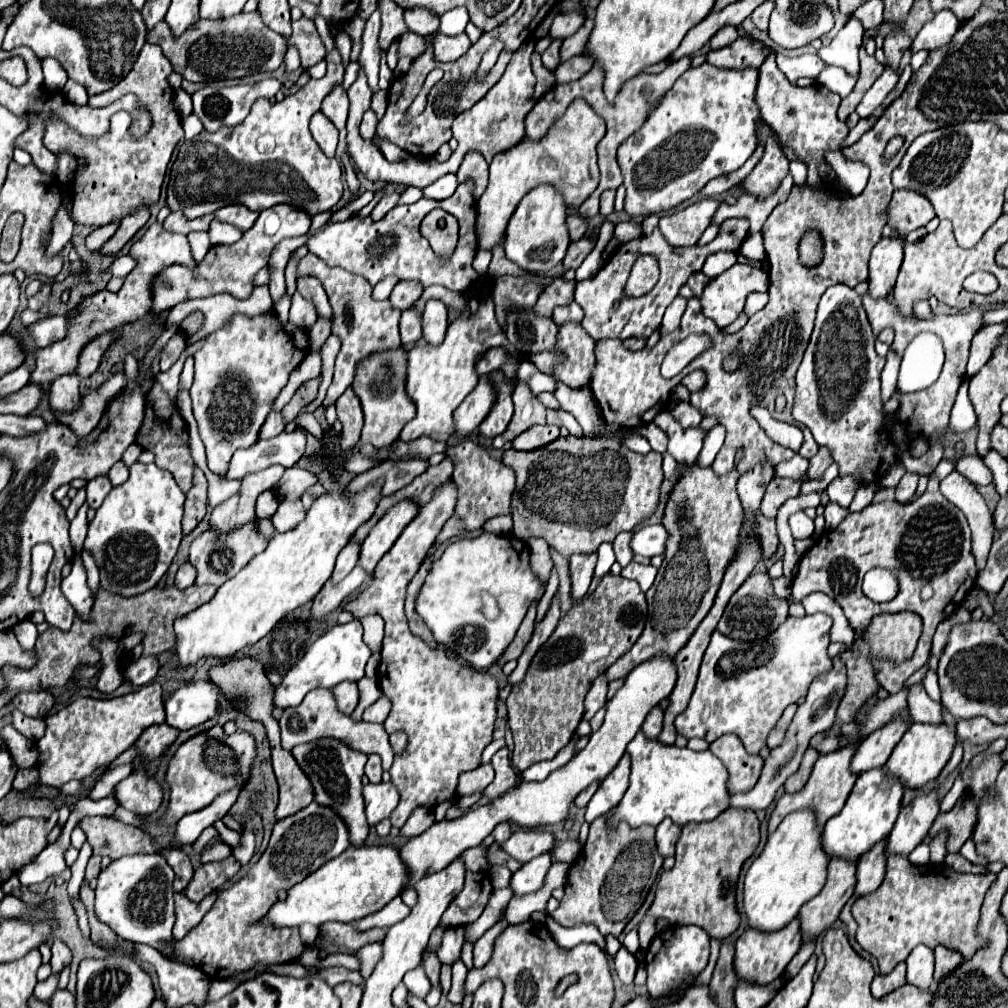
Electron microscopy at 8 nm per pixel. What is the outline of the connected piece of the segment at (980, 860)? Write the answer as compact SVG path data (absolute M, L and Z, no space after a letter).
M971 838L963 844L959 853L973 864L986 866L989 863L986 858L978 856L974 841Z

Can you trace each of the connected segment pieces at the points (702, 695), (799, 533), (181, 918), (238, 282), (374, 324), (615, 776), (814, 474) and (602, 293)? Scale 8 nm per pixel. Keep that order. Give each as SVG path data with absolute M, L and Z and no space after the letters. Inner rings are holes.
M826 614L788 618L770 638L758 640L754 646L728 640L714 630L690 704L676 718L678 734L706 742L714 742L724 734L736 734L746 750L758 756L760 750L766 748L766 738L786 706L804 698L812 680L832 669L832 659L826 654L830 626L832 620Z
M796 512L790 516L790 528L794 538L810 538L814 534L814 520L804 512Z
M176 892L176 922L174 922L174 938L182 938L190 928L194 928L202 916L208 912L208 908L214 904L218 892L208 894L202 902L192 902L184 892Z
M276 204L272 208L262 210L258 220L254 222L254 226L250 230L246 230L238 242L212 246L208 250L206 258L198 264L198 268L194 272L180 264L166 268L166 274L160 274L152 288L152 292L154 292L152 312L174 308L178 302L184 302L184 300L206 298L206 296L214 296L214 294L222 294L222 292L228 292L236 298L248 298L254 290L252 280L254 280L256 272L268 264L272 250L286 238L304 236L308 232L308 228L310 228L310 216L290 204Z
M306 254L298 266L296 266L296 276L314 276L322 282L330 306L334 310L334 322L332 322L332 334L336 334L342 340L340 354L336 358L336 372L334 372L334 382L328 388L324 408L340 398L340 394L352 384L354 372L362 360L372 356L374 352L382 350L392 350L400 346L400 334L398 334L398 318L400 312L392 310L390 304L384 302L374 302L370 296L370 284L358 274L350 274L342 268L330 268L318 260L314 254Z
M624 754L622 760L618 762L618 766L610 772L606 782L600 784L598 792L588 802L588 806L586 806L586 822L596 820L598 816L606 814L614 804L618 804L618 800L622 798L622 794L628 788L628 776L630 776L630 756Z
M820 448L818 454L814 458L810 458L810 468L808 468L808 474L802 478L822 478L824 472L828 470L828 466L832 464L834 460L830 460L830 452L826 452L826 448Z
M730 218L724 220L720 224L720 232L718 236L706 244L706 246L692 246L692 248L674 248L666 242L666 238L660 234L660 230L656 228L650 236L640 236L632 242L626 242L622 246L618 246L618 252L614 256L610 256L606 260L606 264L598 270L598 274L594 278L582 280L576 286L576 302L582 306L582 310L586 312L584 320L582 320L582 328L594 338L594 340L604 340L604 338L642 338L642 336L650 336L662 322L664 310L670 306L670 302L678 296L678 288L682 284L686 284L686 280L702 270L704 260L720 250L728 250L728 252L738 252L744 238L748 236L748 222L744 218ZM642 254L652 254L658 260L660 276L658 282L646 294L646 296L626 296L626 300L622 300L618 310L612 310L612 302L614 298L620 298L626 294L626 280L630 276L630 268L634 266L636 258Z

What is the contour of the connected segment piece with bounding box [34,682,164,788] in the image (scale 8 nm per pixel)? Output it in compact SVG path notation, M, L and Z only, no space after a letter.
M150 682L136 692L118 698L76 698L62 710L46 716L46 734L36 740L40 752L36 762L36 772L40 774L40 784L64 786L70 780L84 780L98 768L108 766L124 750L128 750L144 728L164 722L164 702L162 688L158 682Z

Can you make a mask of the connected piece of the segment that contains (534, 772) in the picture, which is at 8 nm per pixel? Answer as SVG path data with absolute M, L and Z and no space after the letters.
M578 734L572 736L572 740L552 758L552 760L546 760L546 762L538 762L534 766L530 766L528 770L522 772L522 778L524 780L544 780L552 770L556 770L558 766L562 766L566 762L566 756L572 756L574 754L574 746L578 742Z

